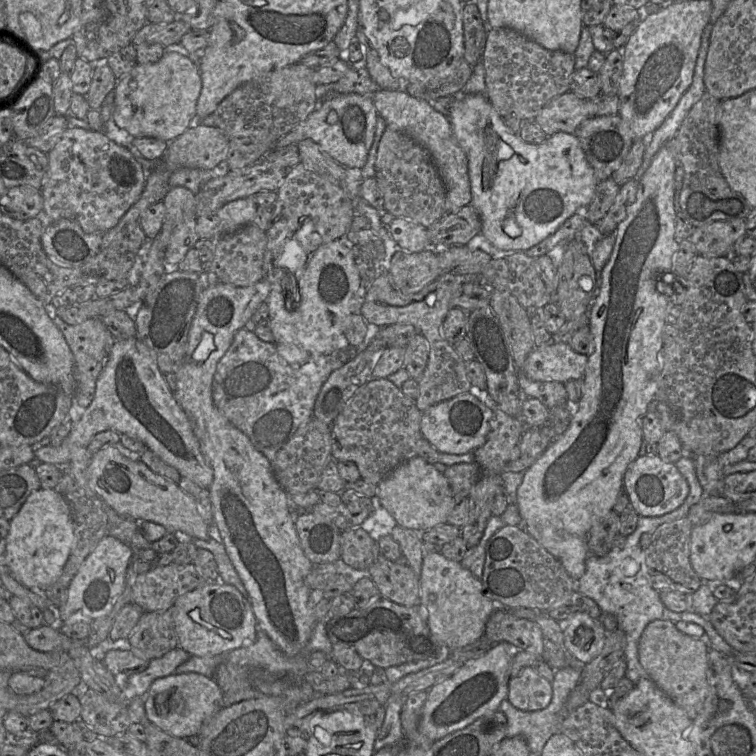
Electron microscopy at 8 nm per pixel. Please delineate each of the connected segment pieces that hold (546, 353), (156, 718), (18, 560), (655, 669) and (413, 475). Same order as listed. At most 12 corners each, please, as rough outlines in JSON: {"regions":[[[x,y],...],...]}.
{"regions":[[[568,343],[534,347],[522,371],[534,381],[583,379],[588,356]],[[213,678],[156,679],[148,720],[189,739],[223,707]],[[40,488],[10,521],[5,556],[46,590],[74,542],[65,496]],[[654,620],[648,676],[694,720],[710,692],[708,645]],[[419,456],[377,485],[398,526],[446,523],[454,495],[444,474]]]}

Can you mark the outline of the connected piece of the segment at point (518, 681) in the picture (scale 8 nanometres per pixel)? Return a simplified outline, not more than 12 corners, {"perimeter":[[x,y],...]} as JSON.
{"perimeter":[[530,666],[509,681],[509,702],[523,711],[546,708],[552,682]]}

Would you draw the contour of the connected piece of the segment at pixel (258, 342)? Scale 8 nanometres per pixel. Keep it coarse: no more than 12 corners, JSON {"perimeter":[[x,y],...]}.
{"perimeter":[[238,330],[217,364],[218,410],[272,463],[313,418],[344,347],[288,363]]}

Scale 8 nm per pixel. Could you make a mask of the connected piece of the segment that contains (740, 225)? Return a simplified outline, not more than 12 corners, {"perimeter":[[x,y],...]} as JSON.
{"perimeter":[[737,218],[697,227],[688,239],[699,255],[731,255],[745,235]]}

